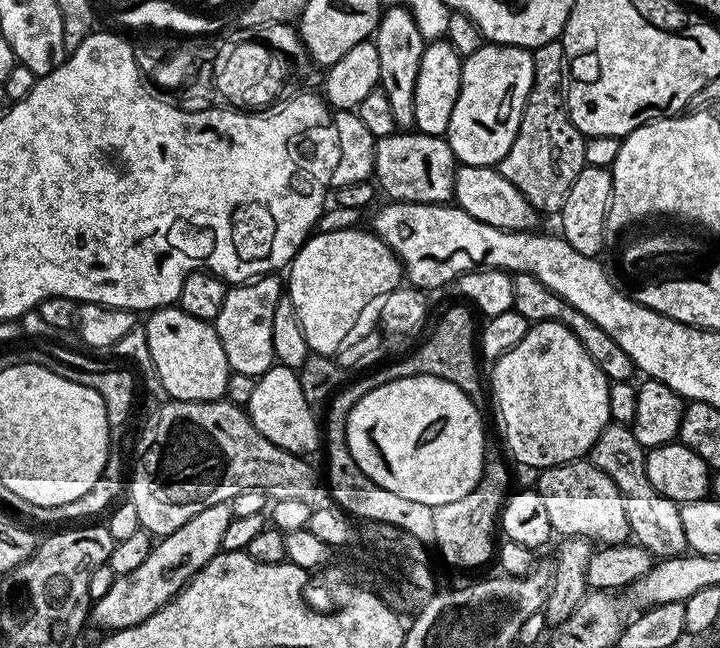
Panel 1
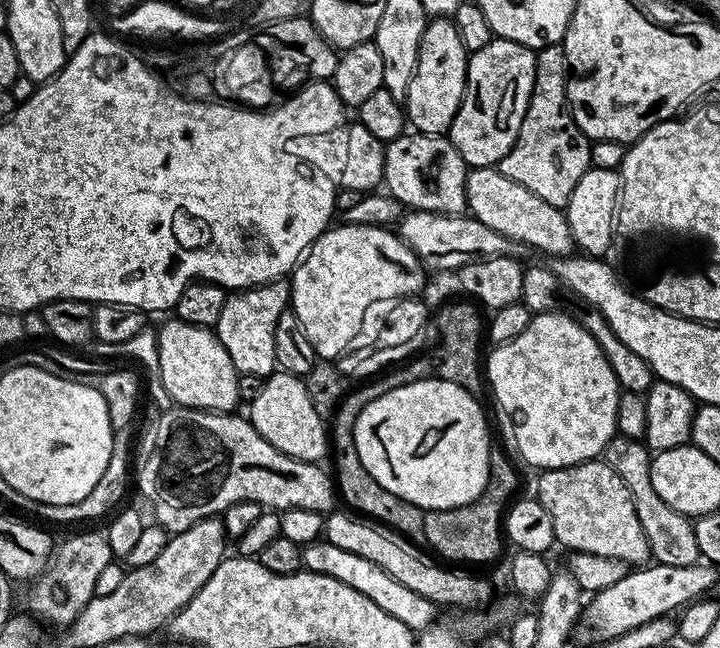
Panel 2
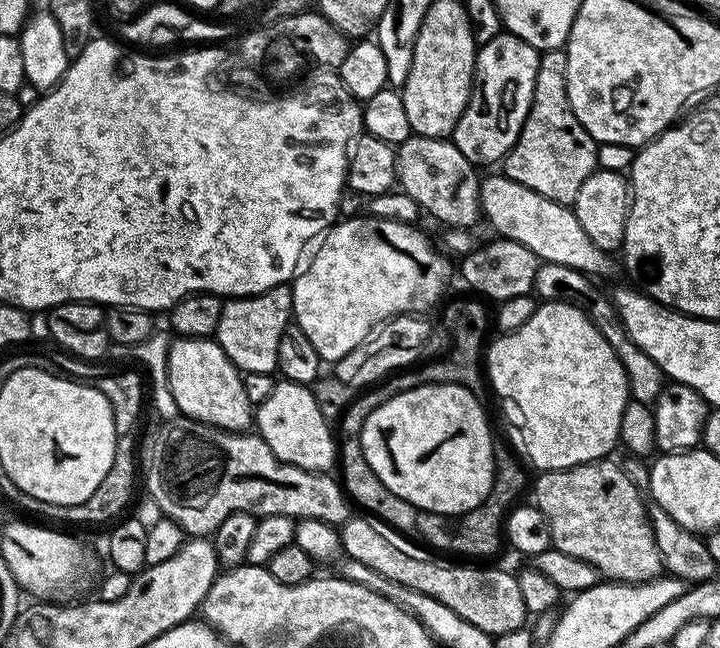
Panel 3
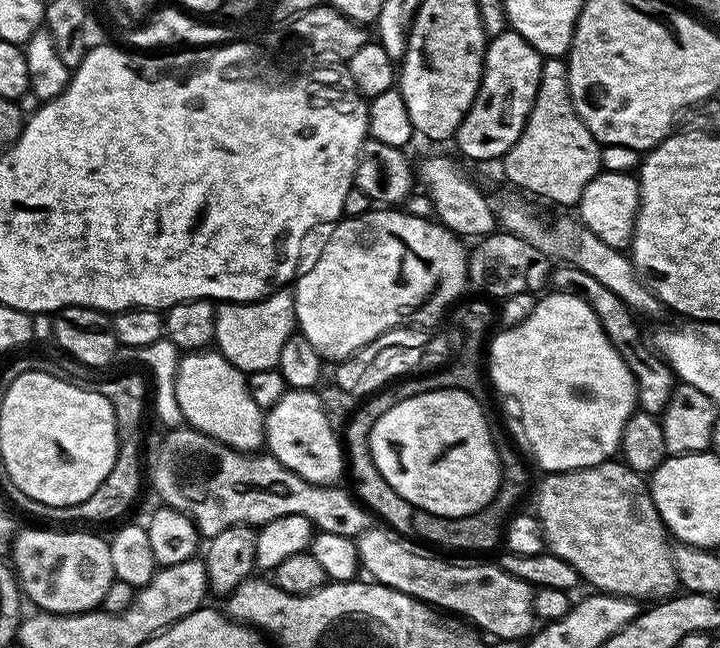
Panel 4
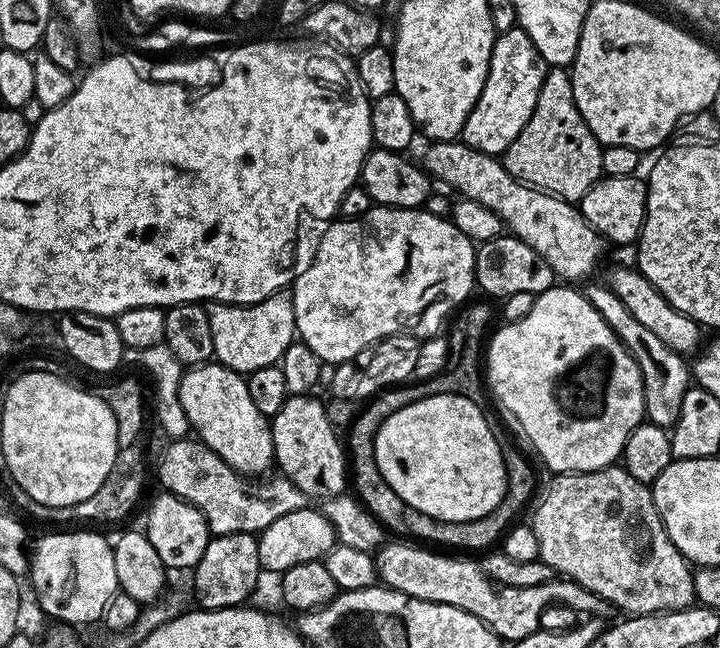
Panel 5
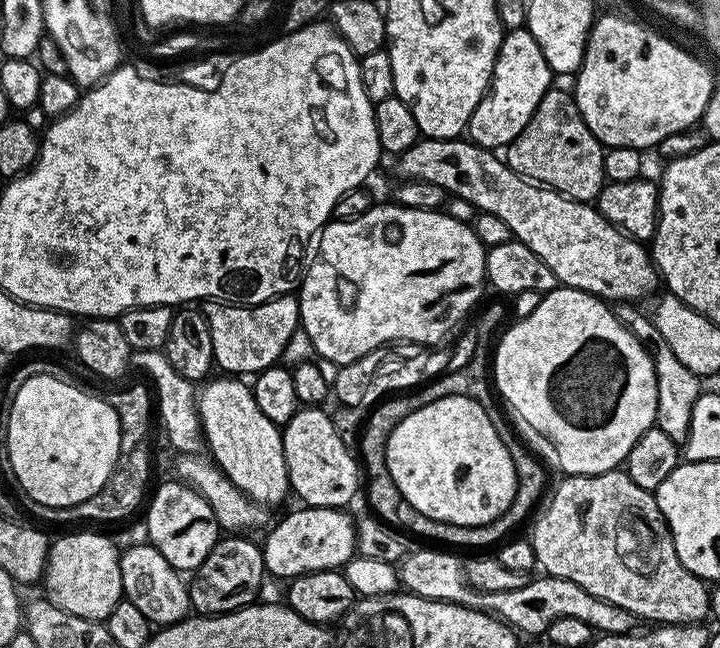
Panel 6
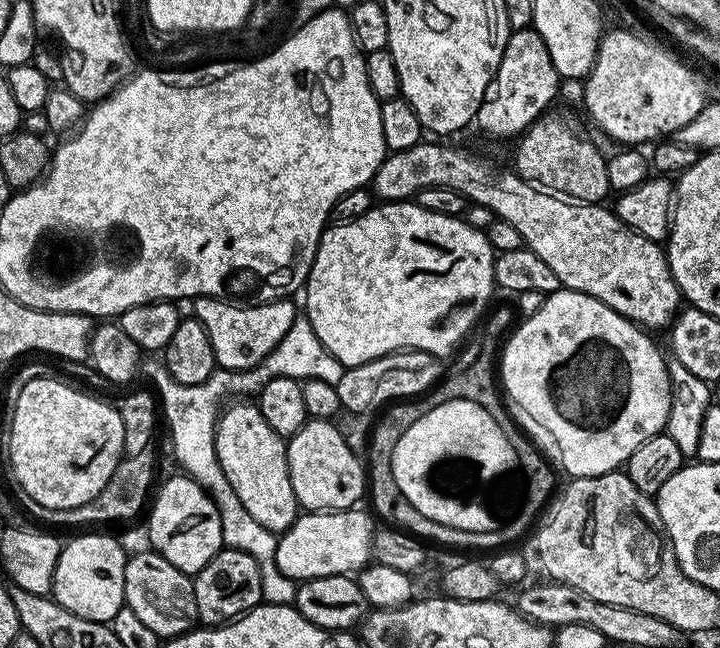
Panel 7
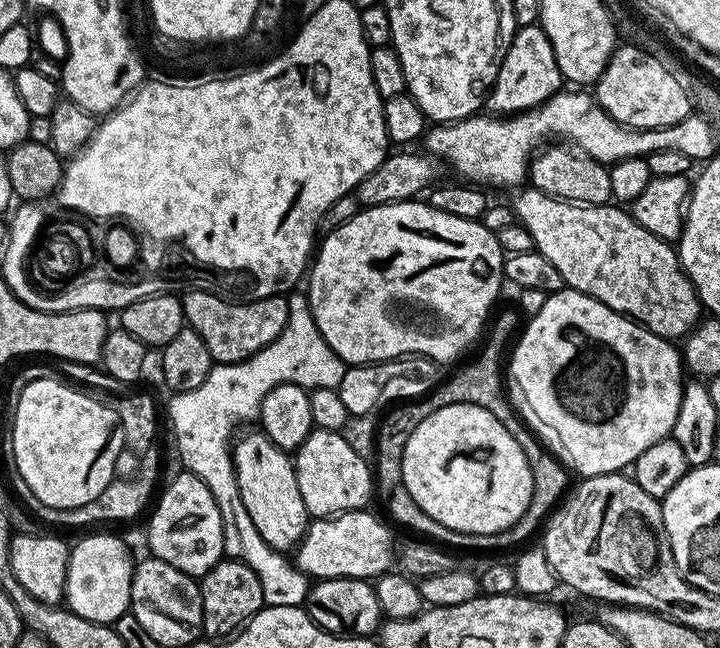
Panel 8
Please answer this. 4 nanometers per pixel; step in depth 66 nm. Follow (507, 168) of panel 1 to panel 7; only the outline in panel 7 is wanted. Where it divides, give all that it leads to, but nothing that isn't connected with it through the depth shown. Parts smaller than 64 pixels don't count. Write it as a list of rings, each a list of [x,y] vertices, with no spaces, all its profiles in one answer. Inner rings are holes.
[[[549,110],[538,117],[536,123],[519,137],[514,171],[542,192],[582,204],[599,204],[607,201],[610,195],[610,178],[606,178],[608,162],[605,153],[600,153],[575,124],[575,118],[568,112]]]

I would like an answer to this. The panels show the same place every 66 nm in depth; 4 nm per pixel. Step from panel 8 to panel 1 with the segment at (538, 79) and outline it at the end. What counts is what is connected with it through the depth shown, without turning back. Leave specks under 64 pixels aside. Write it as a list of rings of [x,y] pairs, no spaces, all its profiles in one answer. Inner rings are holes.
[[[485,42],[478,50],[474,50],[474,54],[463,57],[458,98],[454,102],[454,114],[450,114],[450,126],[446,129],[446,139],[460,164],[499,165],[518,134],[522,110],[526,106],[533,82],[534,62],[532,52],[527,48],[518,48],[515,44]]]

